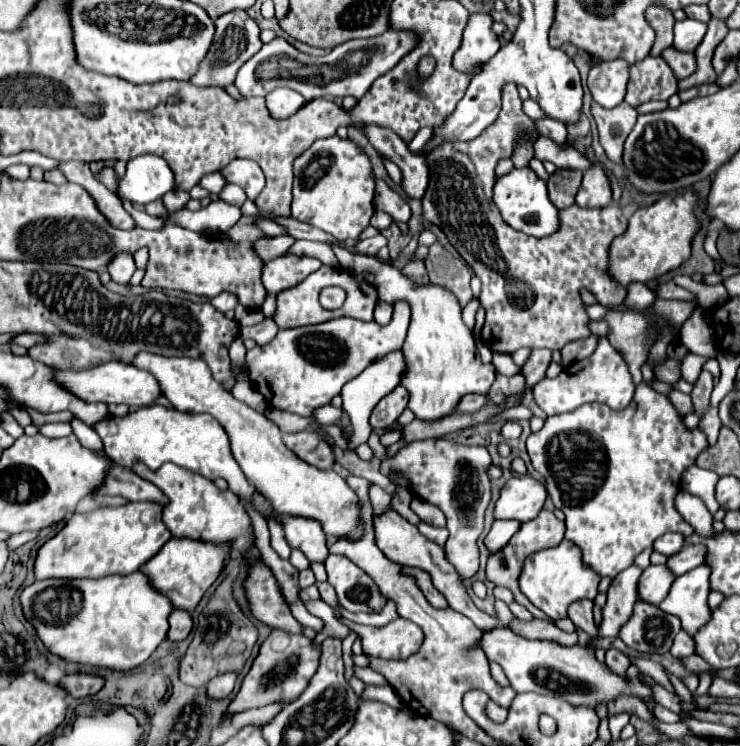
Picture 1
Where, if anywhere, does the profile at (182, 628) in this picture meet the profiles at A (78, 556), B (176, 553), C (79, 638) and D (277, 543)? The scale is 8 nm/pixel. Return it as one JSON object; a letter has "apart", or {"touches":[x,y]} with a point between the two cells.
{"A":"apart","B":{"touches":[183,609]},"C":{"touches":[168,624]},"D":"apart"}

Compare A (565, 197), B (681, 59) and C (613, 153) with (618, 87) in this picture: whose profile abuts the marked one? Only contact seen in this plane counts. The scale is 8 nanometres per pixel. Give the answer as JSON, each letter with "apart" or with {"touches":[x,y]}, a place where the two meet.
{"A":"apart","B":"apart","C":{"touches":[608,107]}}

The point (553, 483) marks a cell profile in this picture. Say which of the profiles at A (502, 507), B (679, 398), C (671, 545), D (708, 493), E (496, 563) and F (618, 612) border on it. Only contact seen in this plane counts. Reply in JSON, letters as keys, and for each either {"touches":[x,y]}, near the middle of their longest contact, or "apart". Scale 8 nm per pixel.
{"A":{"touches":[547,491]},"B":{"touches":[674,406]},"C":{"touches":[669,532]},"D":{"touches":[682,473]},"E":{"touches":[564,530]},"F":{"touches":[623,570]}}

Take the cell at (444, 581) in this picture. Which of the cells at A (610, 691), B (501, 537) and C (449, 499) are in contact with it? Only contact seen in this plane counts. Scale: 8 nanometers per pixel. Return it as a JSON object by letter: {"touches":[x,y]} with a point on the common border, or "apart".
{"A":{"touches":[490,628]},"B":"apart","C":{"touches":[451,562]}}

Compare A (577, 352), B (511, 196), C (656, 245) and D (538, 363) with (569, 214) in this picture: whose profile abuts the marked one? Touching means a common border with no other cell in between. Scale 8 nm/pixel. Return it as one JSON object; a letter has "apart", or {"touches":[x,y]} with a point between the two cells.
{"A":{"touches":[575,340]},"B":{"touches":[515,228]},"C":{"touches":[608,256]},"D":{"touches":[542,347]}}

